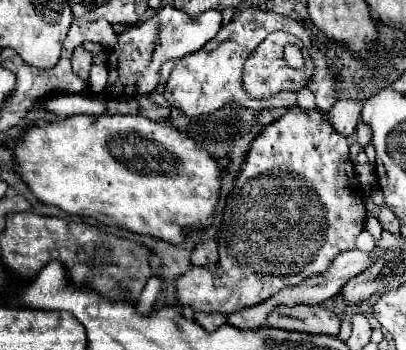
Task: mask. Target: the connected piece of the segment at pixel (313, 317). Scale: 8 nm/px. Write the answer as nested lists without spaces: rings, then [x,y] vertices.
[[[279,304],[267,316],[267,326],[283,330],[299,330],[307,334],[339,334],[339,318],[323,304]]]

